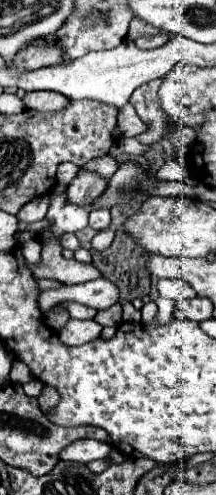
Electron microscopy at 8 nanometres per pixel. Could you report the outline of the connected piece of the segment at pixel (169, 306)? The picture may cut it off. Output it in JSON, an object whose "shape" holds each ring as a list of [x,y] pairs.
{"shape":[[[158,298],[158,320],[154,324],[166,324],[174,320],[174,310],[176,310],[176,302],[170,298]]]}

